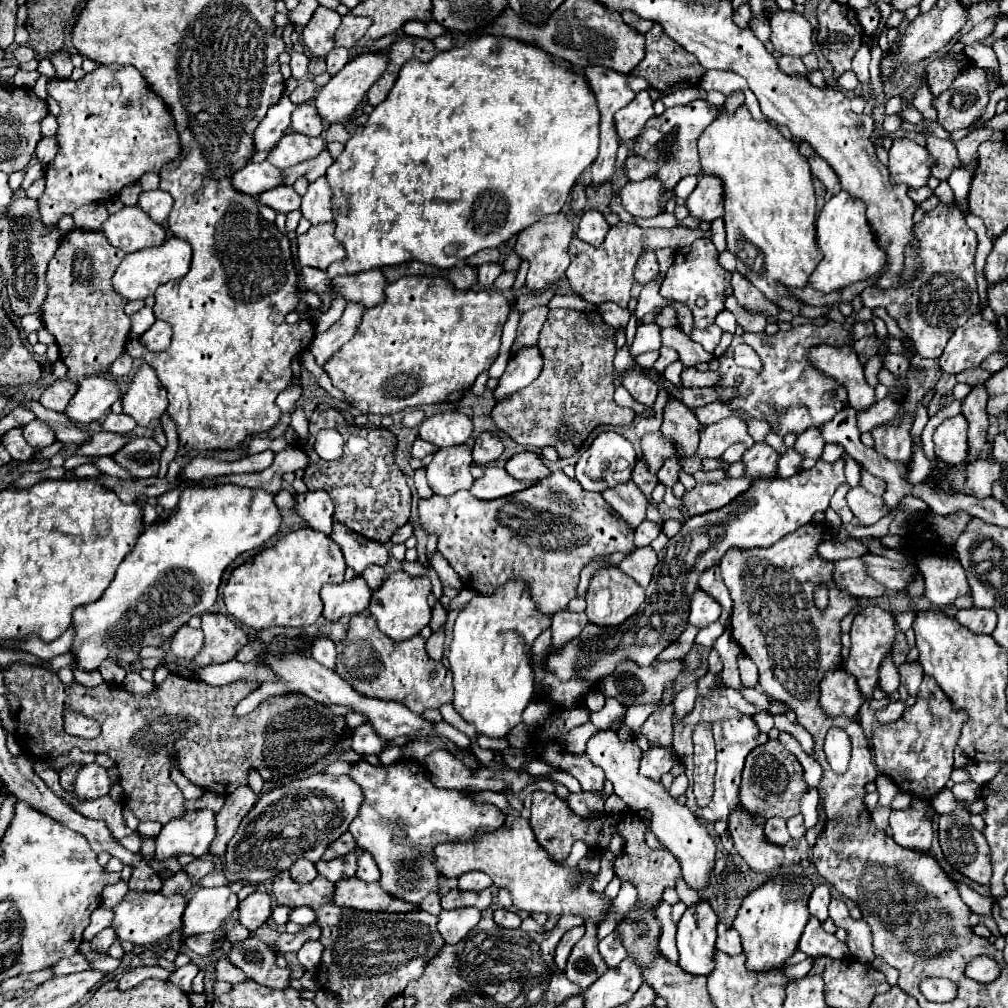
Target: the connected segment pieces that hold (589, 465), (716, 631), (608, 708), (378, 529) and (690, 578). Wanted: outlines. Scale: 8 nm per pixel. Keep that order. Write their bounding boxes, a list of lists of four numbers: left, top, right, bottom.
[[575,432,637,492],[695,620,725,648],[589,700,625,724],[295,404,411,542],[547,458,845,682]]

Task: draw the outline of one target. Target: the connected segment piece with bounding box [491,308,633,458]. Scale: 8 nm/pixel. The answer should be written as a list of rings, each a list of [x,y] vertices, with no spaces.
[[[555,308],[555,310],[551,310],[549,318],[547,318],[547,322],[545,322],[545,326],[543,326],[543,330],[539,334],[539,350],[541,350],[541,354],[545,358],[545,368],[539,374],[539,378],[531,386],[527,386],[527,388],[523,388],[519,392],[515,392],[515,394],[499,400],[497,406],[493,408],[493,414],[491,414],[495,426],[499,430],[503,430],[507,436],[511,436],[517,444],[527,446],[527,448],[545,448],[545,446],[551,446],[551,448],[557,450],[559,458],[569,458],[569,456],[573,456],[583,446],[583,442],[587,440],[587,436],[591,434],[591,430],[595,430],[597,426],[601,426],[601,424],[627,426],[627,424],[633,422],[633,410],[631,408],[621,408],[613,400],[613,390],[615,390],[615,386],[613,386],[613,358],[615,358],[615,352],[617,352],[617,348],[615,348],[615,330],[609,324],[603,322],[603,318],[601,318],[601,314],[597,310],[593,310],[593,312],[577,312],[577,310],[567,310],[567,308]]]

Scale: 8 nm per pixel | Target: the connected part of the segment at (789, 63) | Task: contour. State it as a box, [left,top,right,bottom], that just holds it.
[778,56,807,77]

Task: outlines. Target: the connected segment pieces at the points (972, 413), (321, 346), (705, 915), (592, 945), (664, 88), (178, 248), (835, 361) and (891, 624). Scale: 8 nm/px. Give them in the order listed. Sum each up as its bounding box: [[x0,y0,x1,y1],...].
[[961,384,989,462],[309,302,367,366],[677,900,717,976],[565,922,607,990],[631,22,705,92],[113,236,191,300],[809,346,875,412],[845,606,895,698]]

